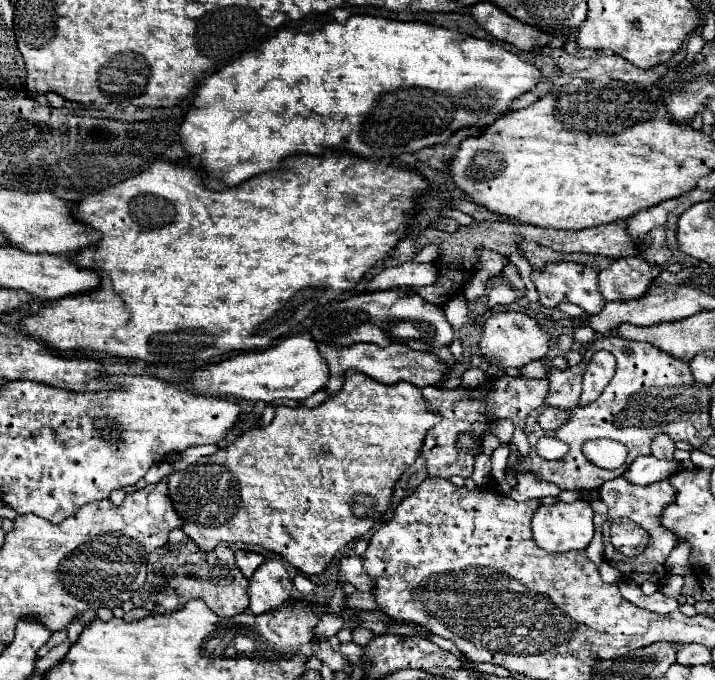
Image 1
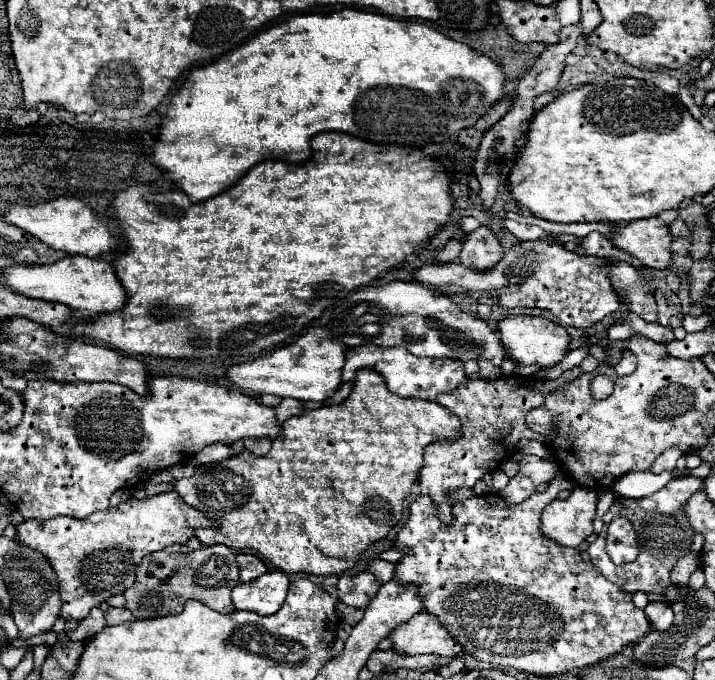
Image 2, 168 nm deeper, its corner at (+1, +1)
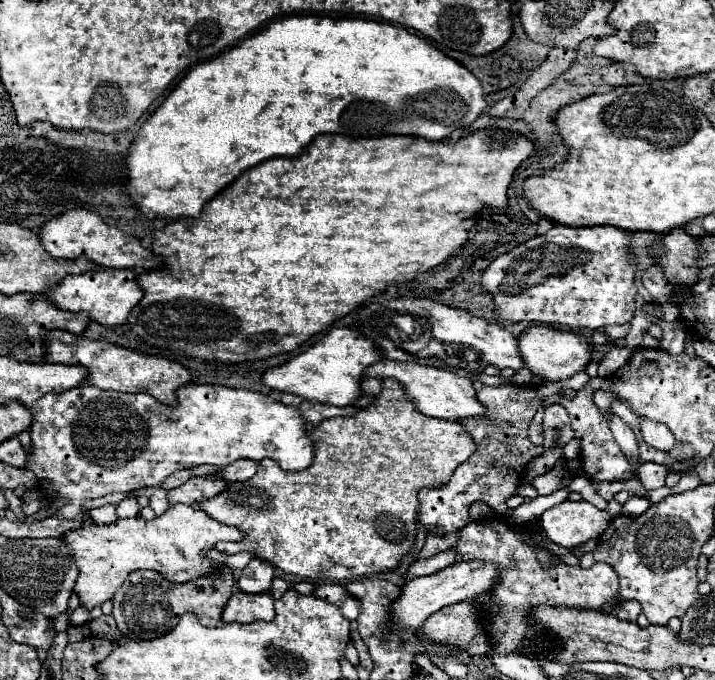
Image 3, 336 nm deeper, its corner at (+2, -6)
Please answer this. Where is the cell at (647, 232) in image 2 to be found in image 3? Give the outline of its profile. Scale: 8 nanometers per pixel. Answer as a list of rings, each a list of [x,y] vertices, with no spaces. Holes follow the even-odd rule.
[[[678,227],[666,235],[662,235],[660,245],[666,249],[666,255],[658,261],[666,269],[666,277],[670,283],[682,285],[682,287],[692,287],[698,283],[698,239],[688,235],[684,227]]]

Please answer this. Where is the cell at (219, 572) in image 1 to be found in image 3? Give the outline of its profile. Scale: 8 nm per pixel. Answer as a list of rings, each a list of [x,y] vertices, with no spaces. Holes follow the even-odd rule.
[[[134,571],[128,577],[128,581],[118,589],[118,593],[112,597],[114,603],[112,617],[116,619],[120,633],[134,641],[156,639],[166,635],[178,625],[178,619],[184,613],[194,613],[204,627],[218,627],[222,625],[220,615],[226,601],[232,595],[232,585],[234,585],[234,577],[230,571],[216,577],[200,577],[196,581],[188,581],[180,585],[174,585],[156,571]]]

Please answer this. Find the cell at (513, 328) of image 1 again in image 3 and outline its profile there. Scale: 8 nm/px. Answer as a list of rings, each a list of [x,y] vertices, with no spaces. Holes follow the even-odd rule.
[[[530,327],[518,337],[520,343],[520,353],[522,359],[526,361],[526,367],[542,377],[544,381],[564,381],[566,377],[572,377],[578,371],[584,371],[586,365],[590,363],[590,341],[582,335],[570,333],[570,331],[560,331],[552,327]]]

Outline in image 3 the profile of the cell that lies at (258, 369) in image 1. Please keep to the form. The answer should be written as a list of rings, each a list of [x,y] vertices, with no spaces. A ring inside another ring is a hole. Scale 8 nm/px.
[[[340,327],[328,331],[316,345],[312,345],[308,351],[296,355],[292,361],[270,369],[264,375],[264,383],[272,389],[300,395],[308,401],[320,401],[320,403],[332,403],[336,407],[354,405],[354,401],[362,395],[362,379],[364,371],[382,361],[382,353],[378,353],[378,347],[368,337],[362,337],[356,329]]]

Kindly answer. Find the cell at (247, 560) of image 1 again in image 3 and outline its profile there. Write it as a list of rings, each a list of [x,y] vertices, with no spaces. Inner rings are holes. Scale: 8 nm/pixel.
[[[254,557],[242,571],[240,571],[240,579],[238,579],[238,587],[244,593],[256,595],[256,593],[266,593],[270,591],[272,585],[272,577],[274,577],[274,567],[258,557]]]

